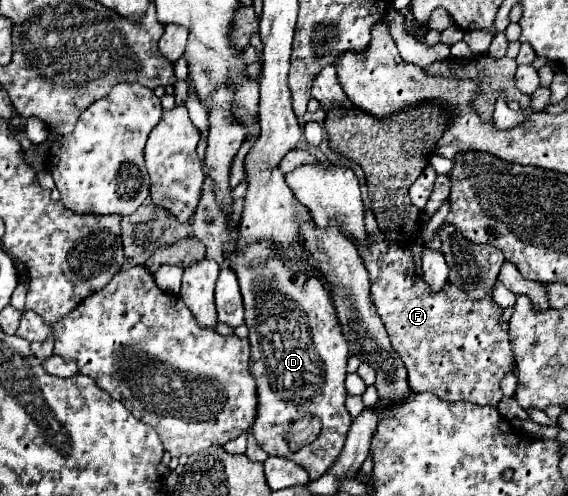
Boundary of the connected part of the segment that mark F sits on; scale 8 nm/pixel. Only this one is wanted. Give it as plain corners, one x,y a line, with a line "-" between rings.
364,208
364,224
368,234
366,242
370,244
358,246
358,252
370,274
372,300
394,350
408,370
412,392
430,392
446,402
464,400
478,406
498,406
502,400
500,378
514,366
508,322
500,322
502,310
492,300
468,300
452,284
444,292
432,292
424,280
414,276
410,250
392,244
378,230
370,208

